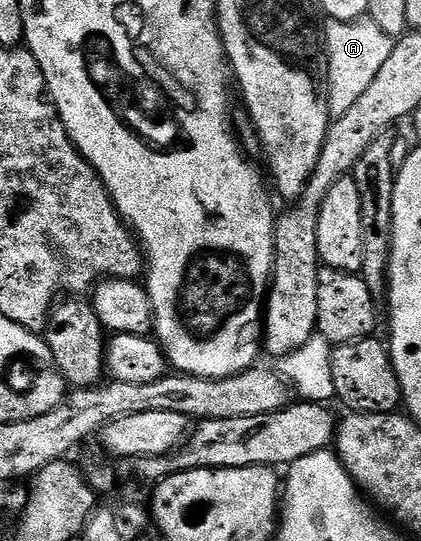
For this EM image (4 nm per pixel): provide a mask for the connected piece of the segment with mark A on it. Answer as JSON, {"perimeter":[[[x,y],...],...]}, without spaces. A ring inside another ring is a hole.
{"perimeter":[[[370,19],[355,21],[330,20],[323,29],[323,40],[327,50],[327,92],[329,95],[329,116],[336,119],[347,115],[359,95],[371,87],[371,79],[379,75],[379,67],[387,63],[395,41]]]}

